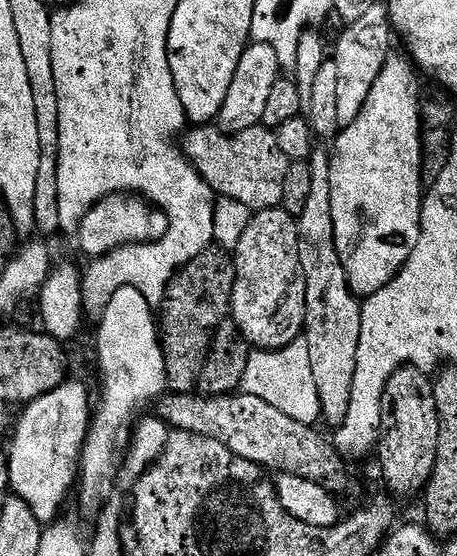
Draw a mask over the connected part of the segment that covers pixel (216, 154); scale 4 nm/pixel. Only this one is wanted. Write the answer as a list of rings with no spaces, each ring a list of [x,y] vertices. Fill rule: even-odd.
[[[260,124],[230,135],[217,127],[193,127],[184,134],[184,141],[185,158],[213,188],[214,194],[235,199],[254,211],[280,206],[283,199],[283,179],[287,179],[291,163],[280,150],[274,130]]]

